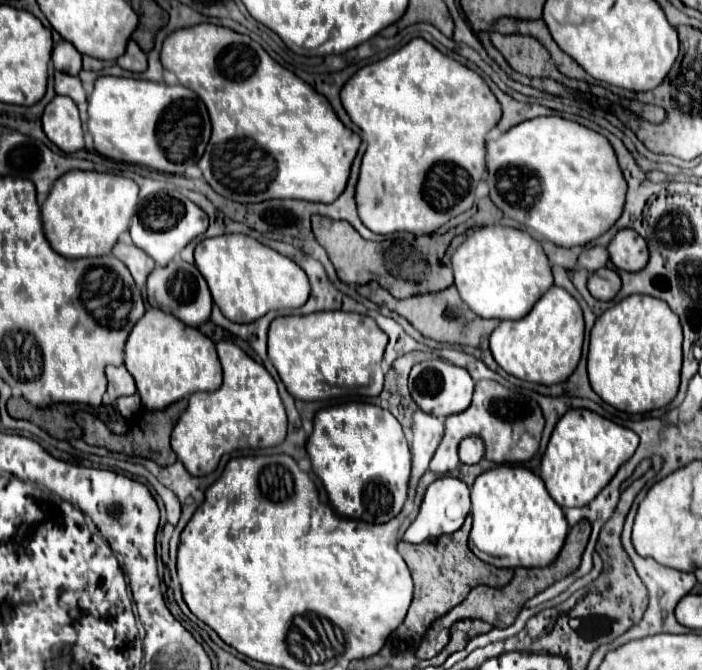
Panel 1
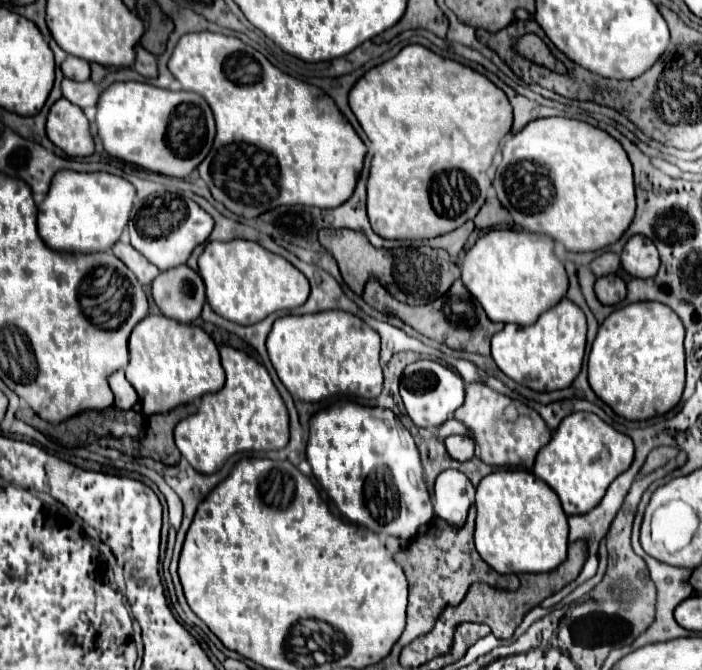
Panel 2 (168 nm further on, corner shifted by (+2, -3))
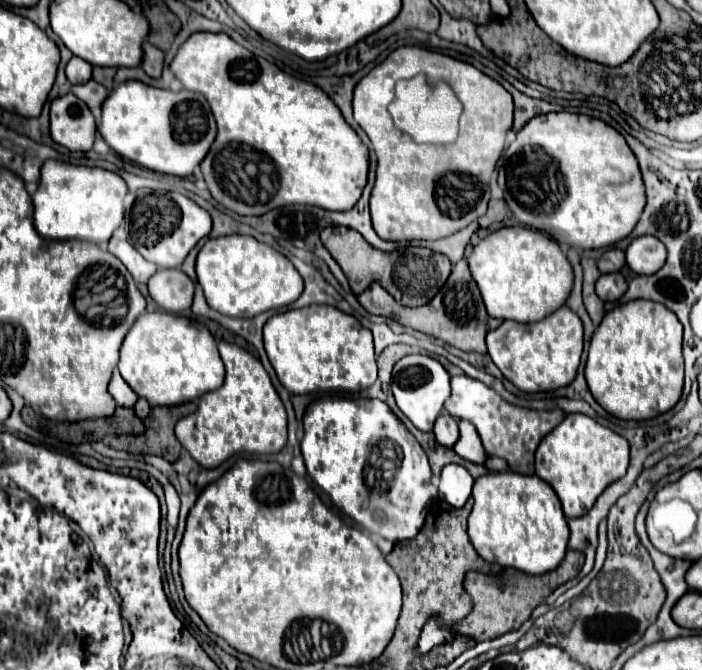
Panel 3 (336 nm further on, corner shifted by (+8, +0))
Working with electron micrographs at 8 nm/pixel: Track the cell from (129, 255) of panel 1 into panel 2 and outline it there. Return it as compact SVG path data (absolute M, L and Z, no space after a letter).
M119 240L113 246L113 254L137 276L137 280L141 284L151 284L153 278L159 274L159 268L155 264L151 264L143 254L139 254L129 242Z

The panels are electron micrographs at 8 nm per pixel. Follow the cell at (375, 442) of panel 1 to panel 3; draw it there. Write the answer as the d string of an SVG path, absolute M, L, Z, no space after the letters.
M379 399L318 400L307 407L303 427L305 437L301 441L301 453L307 465L307 473L341 511L345 511L371 533L377 533L391 543L413 539L421 531L427 507L433 499L437 499L437 487L431 485L433 473L427 461L427 453L407 431L407 427L393 415L387 403Z

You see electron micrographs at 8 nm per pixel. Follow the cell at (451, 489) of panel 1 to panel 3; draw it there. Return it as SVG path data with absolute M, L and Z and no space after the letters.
M455 463L443 467L441 479L439 479L439 495L449 505L461 509L471 495L471 487L473 487L473 477L465 467Z

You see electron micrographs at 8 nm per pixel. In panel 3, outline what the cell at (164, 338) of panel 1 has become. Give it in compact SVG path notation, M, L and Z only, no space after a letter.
M165 311L143 313L129 329L119 355L119 373L151 405L181 405L223 385L225 367L217 342L200 323Z

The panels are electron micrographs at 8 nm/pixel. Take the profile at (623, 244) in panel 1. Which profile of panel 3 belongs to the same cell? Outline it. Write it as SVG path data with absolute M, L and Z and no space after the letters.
M651 235L637 237L629 247L627 247L627 263L629 267L639 273L639 275L653 275L657 273L667 259L667 249L665 245Z

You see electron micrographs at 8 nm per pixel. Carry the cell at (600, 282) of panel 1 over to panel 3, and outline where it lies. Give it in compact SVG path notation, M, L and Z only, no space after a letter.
M607 273L601 275L597 281L597 295L603 301L617 301L627 291L627 281L621 273Z

